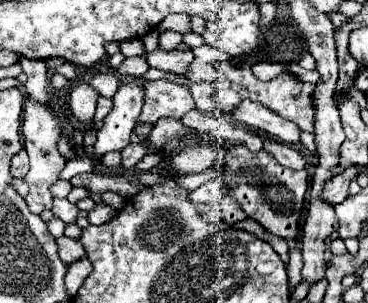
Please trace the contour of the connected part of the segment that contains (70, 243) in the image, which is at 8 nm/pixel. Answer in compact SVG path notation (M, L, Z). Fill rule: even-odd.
M60 237L56 239L58 243L58 249L60 249L60 259L70 265L73 261L77 261L84 257L84 249L82 249L82 243L76 241L76 239L70 239L70 237Z

